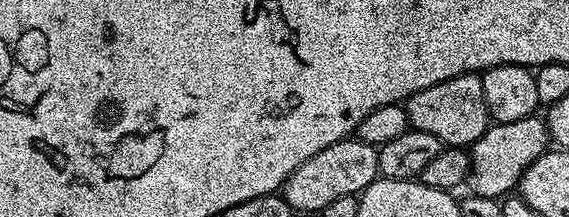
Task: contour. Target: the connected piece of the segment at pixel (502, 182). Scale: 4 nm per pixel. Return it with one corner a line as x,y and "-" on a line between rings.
540,115
519,118
519,122
490,123
489,129
468,149
468,191
492,200
508,197
512,193
509,191
520,185
527,166
531,166
531,162
538,160
550,148
549,131

